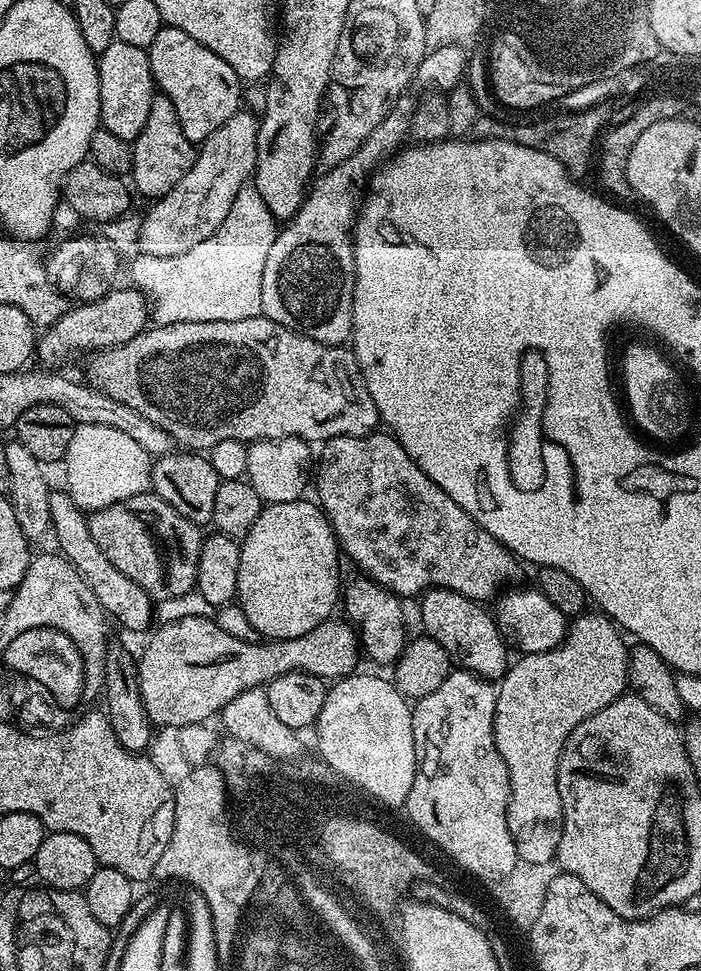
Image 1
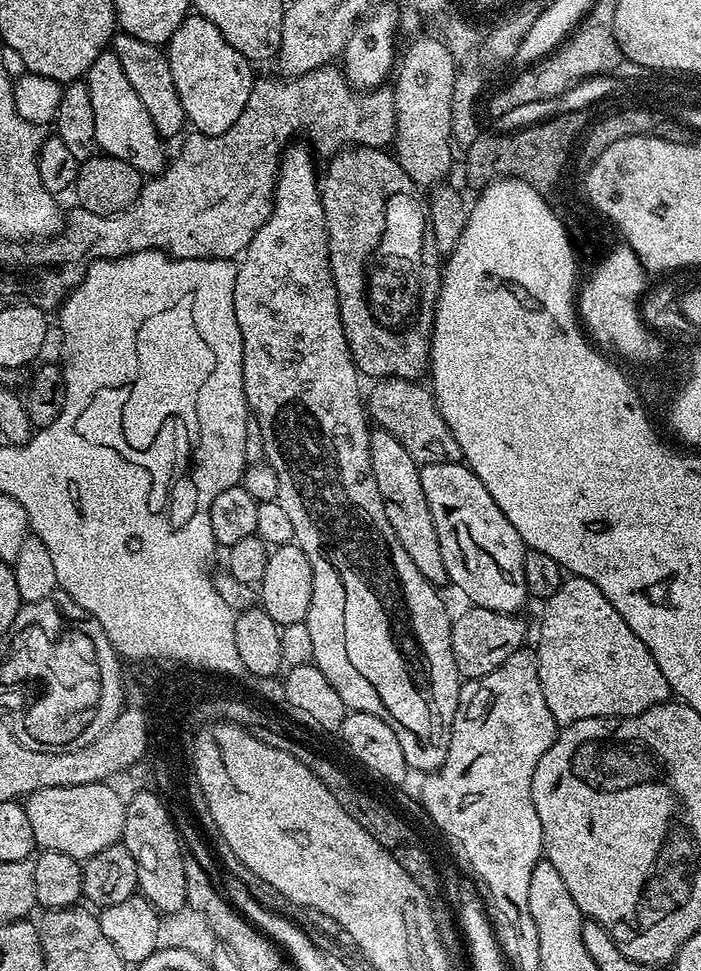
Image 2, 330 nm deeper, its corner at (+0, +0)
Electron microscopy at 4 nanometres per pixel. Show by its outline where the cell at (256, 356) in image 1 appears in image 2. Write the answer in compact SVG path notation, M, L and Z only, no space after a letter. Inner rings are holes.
M397 376L380 378L375 381L372 393L366 396L366 412L371 423L381 432L394 434L402 442L417 464L458 464L464 455L458 446L458 438L446 426L436 405L431 387L415 380L399 380Z

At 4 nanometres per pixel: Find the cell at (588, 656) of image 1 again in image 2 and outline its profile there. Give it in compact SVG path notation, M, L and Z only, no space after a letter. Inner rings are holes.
M569 575L564 585L544 605L544 617L540 620L540 641L534 644L536 661L538 662L538 682L542 686L542 698L546 698L546 706L550 706L550 714L554 714L557 725L567 726L599 716L637 716L650 706L665 703L673 695L673 690L658 670L658 662L654 654L622 622L622 614L610 606L606 594L581 576Z

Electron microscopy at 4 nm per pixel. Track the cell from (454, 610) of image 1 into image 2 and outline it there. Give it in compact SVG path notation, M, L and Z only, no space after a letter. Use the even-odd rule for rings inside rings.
M376 430L370 435L370 466L372 480L378 482L378 494L384 503L386 518L390 518L394 534L398 534L398 542L402 542L402 550L410 554L410 562L414 562L418 571L432 584L447 585L449 578L446 562L442 562L442 550L438 546L438 530L434 530L434 518L426 502L426 493L422 490L421 465L410 458L406 446L398 442L394 434Z

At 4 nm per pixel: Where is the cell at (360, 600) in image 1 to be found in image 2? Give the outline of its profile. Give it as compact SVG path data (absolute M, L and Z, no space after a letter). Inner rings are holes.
M293 143L291 146L285 147L281 155L280 166L276 170L276 191L270 205L268 221L265 222L254 234L254 238L250 242L250 246L242 253L242 259L239 261L236 269L236 281L234 282L234 318L238 318L238 330L242 330L242 342L244 343L244 357L242 358L242 378L244 379L244 389L246 390L246 398L248 399L248 407L251 415L254 417L255 427L256 424L260 427L260 440L264 443L263 459L270 466L274 466L274 474L278 474L278 494L276 495L276 500L282 506L282 510L286 510L286 514L289 516L290 522L294 525L294 542L303 550L306 554L306 558L310 558L310 570L312 571L312 597L310 598L310 610L308 611L308 619L306 623L310 630L311 642L314 646L314 658L312 659L312 663L316 665L318 670L322 670L322 674L326 674L326 682L330 682L330 686L334 686L334 690L338 690L338 698L342 698L345 709L354 712L374 714L378 718L382 718L386 722L386 726L390 726L390 730L394 730L394 734L398 738L398 746L402 746L402 758L406 758L409 769L411 769L413 773L420 772L419 774L427 774L429 772L435 772L436 769L440 768L442 766L442 758L446 758L446 756L442 756L442 754L434 754L434 748L436 748L436 746L432 746L432 740L430 740L432 736L428 736L428 730L426 730L426 732L422 730L422 728L426 728L426 724L434 724L434 718L432 718L430 722L428 722L426 718L416 718L416 710L422 710L422 708L426 708L426 710L428 710L428 706L430 706L430 708L440 708L440 704L434 704L434 700L432 700L432 696L436 696L436 694L434 694L434 692L436 692L434 688L436 688L436 684L440 684L440 682L432 682L432 680L430 680L430 676L428 676L430 666L428 666L428 662L424 662L424 660L428 660L428 656L426 656L426 652L424 652L424 646L422 646L422 642L420 642L418 634L416 634L416 572L418 570L418 566L414 566L414 562L410 562L410 554L406 554L406 550L402 550L402 542L398 542L398 534L394 534L394 529L390 526L390 518L386 518L384 503L378 494L378 482L374 482L372 480L372 467L370 466L370 420L366 415L366 404L362 399L362 392L360 396L360 380L362 381L362 376L356 367L356 363L352 361L352 355L348 349L346 334L344 333L342 318L340 317L340 299L336 293L334 278L332 277L332 271L330 270L330 258L328 257L328 231L326 230L324 207L320 201L318 168L316 172L315 166L312 165L313 153L309 151L303 143L301 143L302 145L295 144L296 143ZM279 368L281 368L284 372L301 372L301 376L298 377L296 381L276 380L273 382L272 388L268 388L268 372L276 372ZM295 408L297 408L300 412L313 412L316 417L313 418L312 424L304 425L299 424L296 420L292 420L292 411L294 411Z

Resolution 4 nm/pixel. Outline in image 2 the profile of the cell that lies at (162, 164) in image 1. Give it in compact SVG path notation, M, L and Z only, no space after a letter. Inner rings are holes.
M127 34L113 36L110 48L122 62L122 70L126 70L126 78L130 78L134 94L142 98L142 106L146 106L160 137L178 135L186 128L186 121L182 110L182 98L178 98L178 86L174 86L174 74L170 74L167 51L161 45L142 42L142 38L134 38Z

